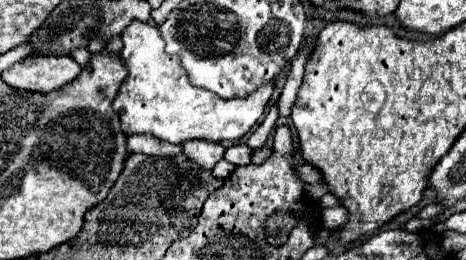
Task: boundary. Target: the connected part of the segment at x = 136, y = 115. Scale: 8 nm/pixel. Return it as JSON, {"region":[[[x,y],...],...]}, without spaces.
{"region":[[[135,20],[123,30],[121,36],[121,58],[127,64],[129,76],[113,100],[113,108],[119,114],[121,130],[127,136],[153,134],[159,140],[167,140],[171,144],[183,144],[191,138],[213,142],[239,140],[257,124],[273,94],[275,82],[257,88],[251,92],[251,96],[223,100],[205,88],[195,88],[187,80],[187,72],[183,72],[179,56],[165,54],[165,44],[157,26]]]}

